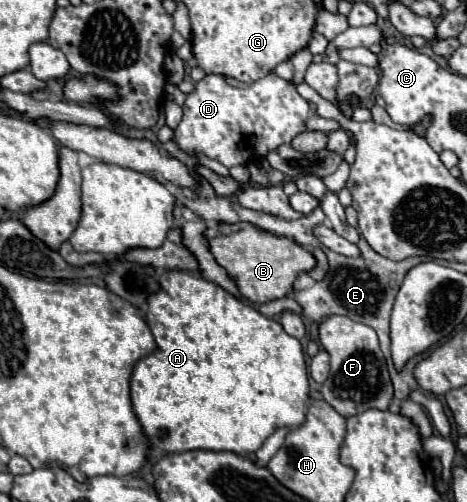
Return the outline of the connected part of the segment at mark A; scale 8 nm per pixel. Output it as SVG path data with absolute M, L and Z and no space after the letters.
M167 270L161 274L159 282L161 282L161 290L157 290L157 294L153 294L153 298L149 298L149 302L147 302L147 306L149 306L147 324L155 336L157 348L149 356L145 356L143 360L137 362L133 376L131 376L133 410L135 410L135 416L137 416L143 432L149 436L151 446L157 450L165 450L167 454L187 452L187 450L229 450L229 452L237 452L237 454L249 454L249 452L255 452L265 442L265 438L275 432L275 428L301 426L305 420L303 410L305 410L305 400L309 394L309 382L307 382L305 358L303 358L299 340L285 334L285 330L281 328L279 322L259 314L255 308L237 300L233 294L225 292L215 282L209 282L197 274L183 272L183 270Z

